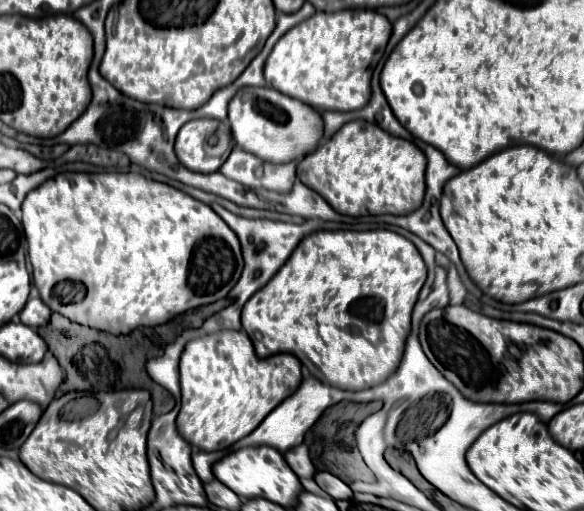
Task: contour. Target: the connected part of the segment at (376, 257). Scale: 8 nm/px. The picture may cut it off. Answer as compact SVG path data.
M318 230L314 234L308 234L298 244L298 248L292 252L292 258L288 258L288 262L282 266L282 270L276 272L276 276L246 302L246 306L242 310L242 326L244 326L246 334L250 336L250 340L254 344L254 350L260 358L268 358L268 356L280 354L280 352L288 352L288 354L294 354L310 370L310 374L324 384L332 384L332 386L342 388L342 390L366 390L366 388L372 388L376 384L382 384L398 368L400 358L404 354L406 338L410 334L412 308L418 300L420 288L424 286L424 282L426 282L426 264L424 264L420 252L416 250L416 246L410 240L406 240L404 236L400 236L392 230L368 230L368 232Z

